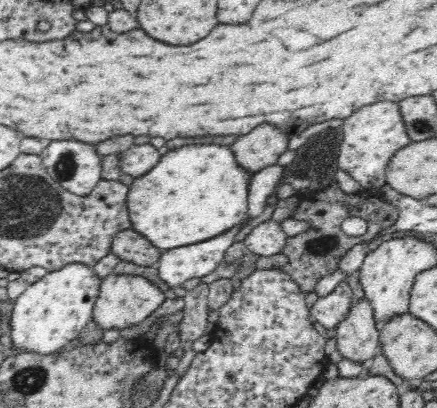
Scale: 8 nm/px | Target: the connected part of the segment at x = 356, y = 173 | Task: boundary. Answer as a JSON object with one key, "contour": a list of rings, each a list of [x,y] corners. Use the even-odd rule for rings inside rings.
{"contour":[[[378,101],[374,105],[362,107],[345,118],[341,130],[341,142],[337,167],[350,174],[362,189],[378,190],[385,184],[385,169],[391,157],[411,141],[406,133],[398,104],[391,101]]]}

